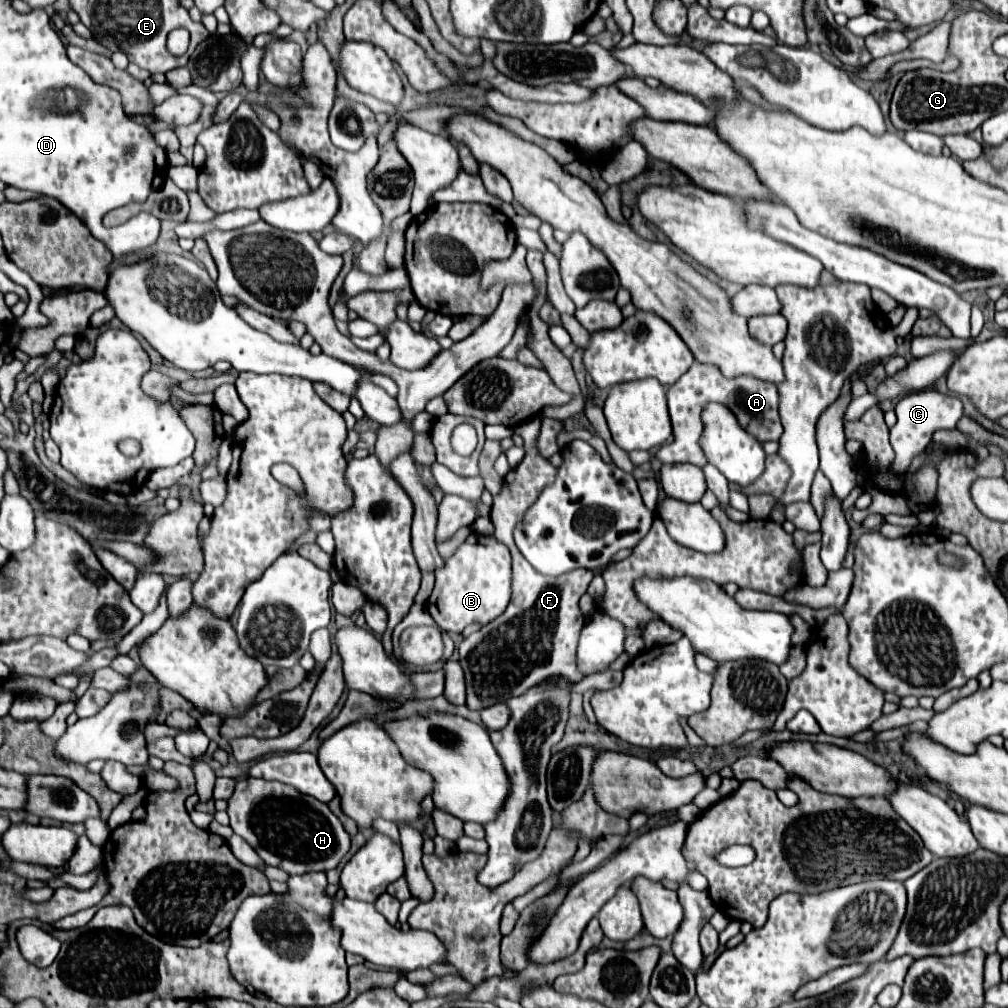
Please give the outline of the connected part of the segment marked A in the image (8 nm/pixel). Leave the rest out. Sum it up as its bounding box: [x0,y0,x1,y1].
[655,363,783,467]

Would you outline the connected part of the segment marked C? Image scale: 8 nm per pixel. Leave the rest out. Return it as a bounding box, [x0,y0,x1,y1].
[891,389,963,475]

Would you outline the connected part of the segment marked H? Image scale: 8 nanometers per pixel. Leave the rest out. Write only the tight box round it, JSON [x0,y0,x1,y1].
[227,777,351,875]

